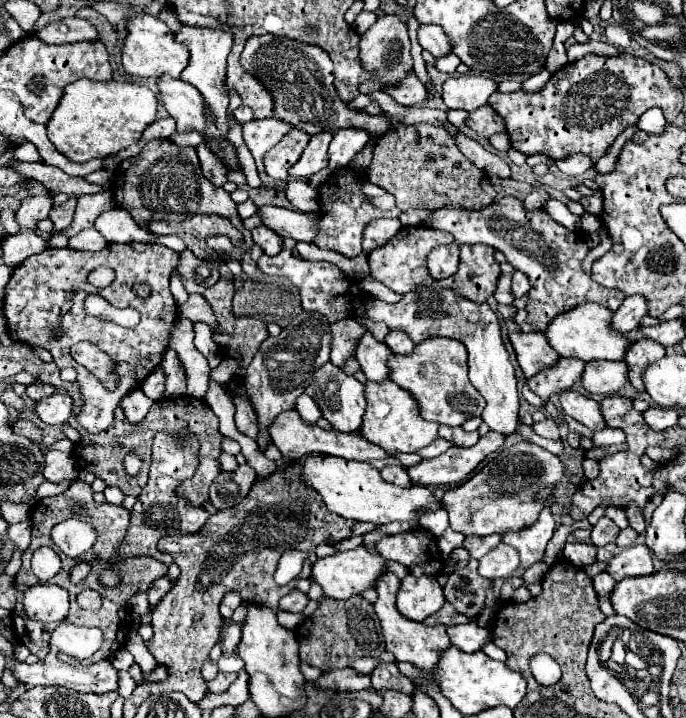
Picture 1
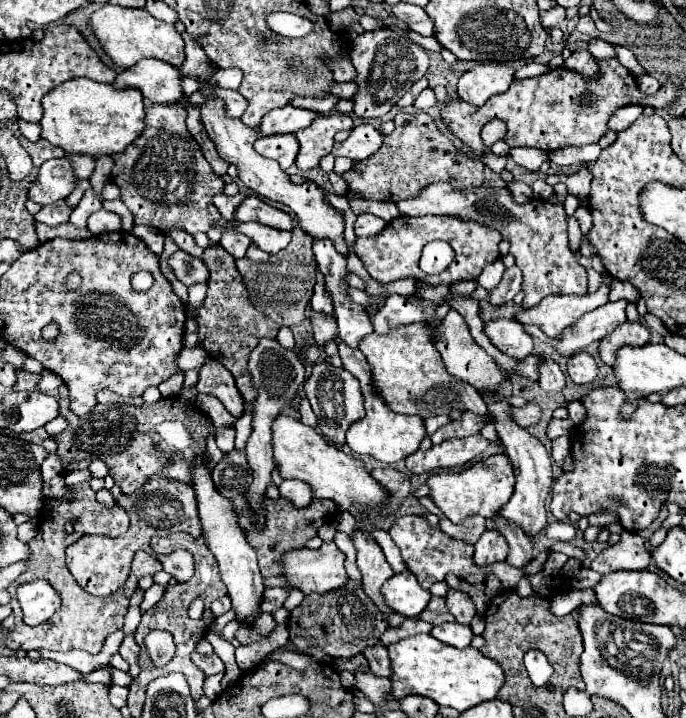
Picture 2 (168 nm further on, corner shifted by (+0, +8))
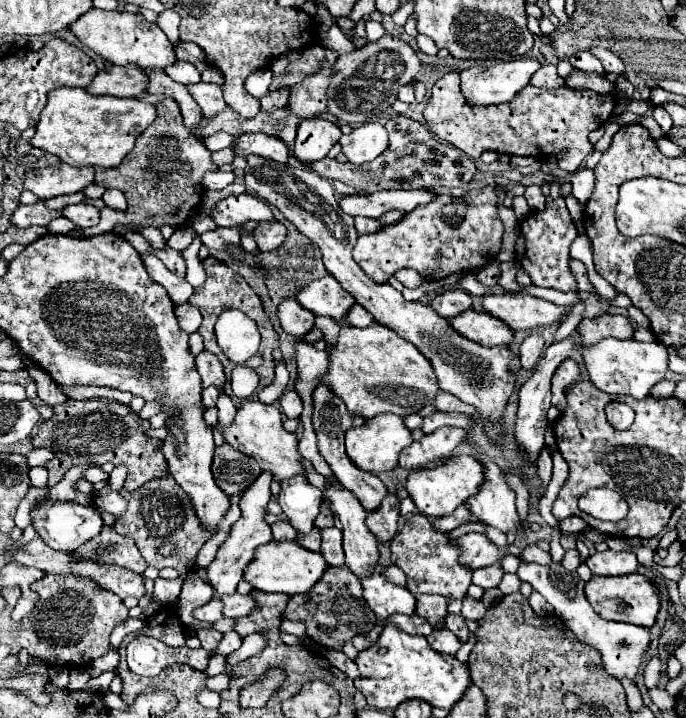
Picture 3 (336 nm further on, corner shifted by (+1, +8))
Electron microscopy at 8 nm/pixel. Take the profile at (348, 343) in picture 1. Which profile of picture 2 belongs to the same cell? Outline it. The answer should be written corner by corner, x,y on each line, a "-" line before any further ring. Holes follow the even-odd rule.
313,311
311,321
313,321
313,337
319,347
325,347
325,343
337,337
337,319
333,319
333,315

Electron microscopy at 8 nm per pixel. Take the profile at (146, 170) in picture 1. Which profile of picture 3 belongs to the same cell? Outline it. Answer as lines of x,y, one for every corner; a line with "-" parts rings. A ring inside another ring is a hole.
164,99
156,103
158,117
154,123
136,139
134,149
124,157
124,163
114,169
102,169
96,167
96,185
102,185
106,189
120,189
126,195
128,211
116,211
120,217
124,217
126,225
138,225
138,227
180,227
184,225
190,215
200,207
204,187
202,177
206,171
218,169
212,159
210,151
204,147
204,143
192,135
182,123
180,107
174,99
-
188,161
192,165
192,175
182,177
180,167

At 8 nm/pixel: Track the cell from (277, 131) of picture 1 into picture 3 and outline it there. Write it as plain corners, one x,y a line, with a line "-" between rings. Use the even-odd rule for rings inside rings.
324,61
320,65
320,71
306,77
304,81
296,83
292,89
290,89
290,101
288,101
288,107
292,113
296,113
300,119
312,119
316,117
318,113
324,113
326,111
326,103
328,103
328,97
326,97
326,87
328,87
328,79
330,79
330,63

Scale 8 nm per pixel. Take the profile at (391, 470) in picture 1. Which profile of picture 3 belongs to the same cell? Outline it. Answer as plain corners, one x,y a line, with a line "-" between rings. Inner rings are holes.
388,493
386,499
382,501
378,511
372,511
372,515
368,515
366,525
372,531
372,535
376,535
376,541
386,543
390,541
396,531
398,531
398,509
400,509
400,501
394,493

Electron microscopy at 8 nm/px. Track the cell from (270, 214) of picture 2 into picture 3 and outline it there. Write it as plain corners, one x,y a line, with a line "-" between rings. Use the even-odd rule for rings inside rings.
244,193
238,197
226,197
216,203
216,207
210,213
212,221
218,227
238,227
246,221
272,221
272,211
268,203
262,199

